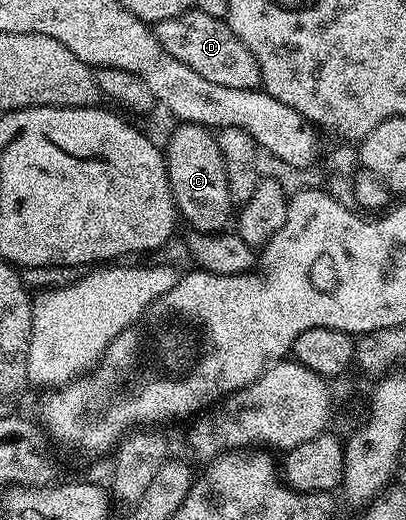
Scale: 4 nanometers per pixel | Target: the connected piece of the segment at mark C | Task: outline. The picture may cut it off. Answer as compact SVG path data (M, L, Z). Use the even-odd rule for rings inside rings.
M179 122L177 126L170 140L164 143L164 154L168 181L179 216L184 223L186 219L185 226L191 231L225 231L229 224L226 222L232 219L232 204L228 193L228 173L224 173L224 157L215 132L209 127L201 127L199 123Z

